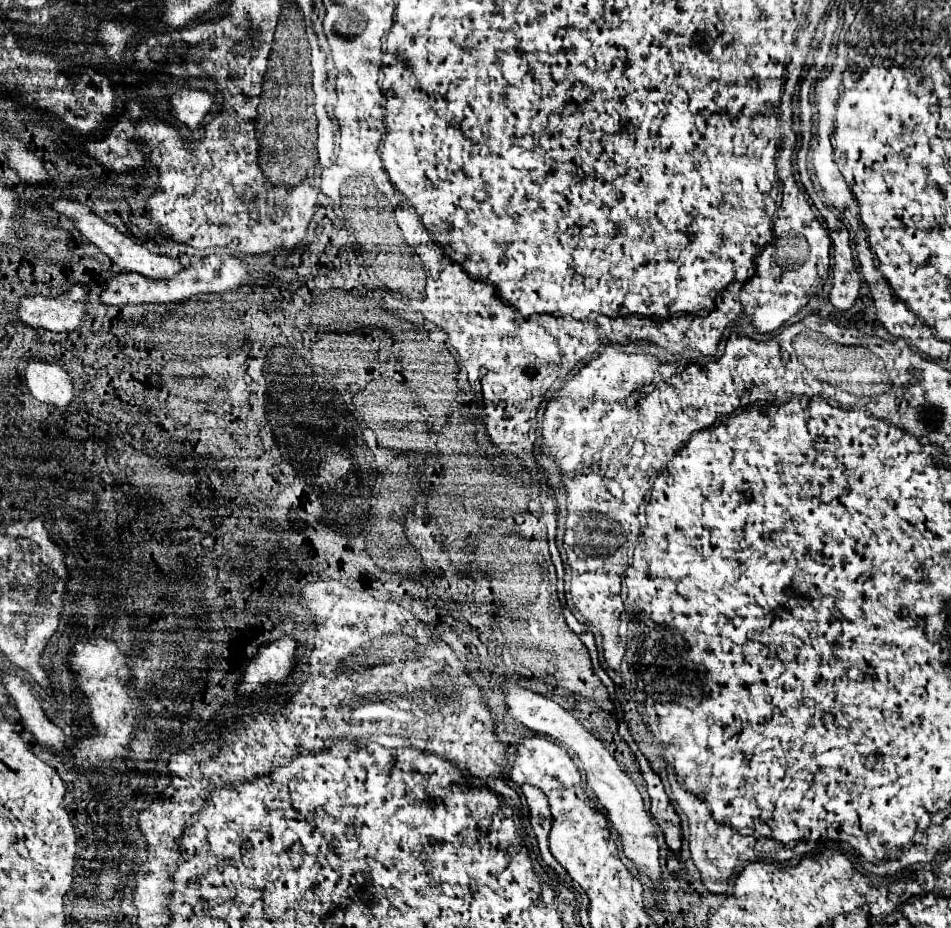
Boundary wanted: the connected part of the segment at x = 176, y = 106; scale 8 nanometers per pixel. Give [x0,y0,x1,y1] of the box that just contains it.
[169,88,214,131]

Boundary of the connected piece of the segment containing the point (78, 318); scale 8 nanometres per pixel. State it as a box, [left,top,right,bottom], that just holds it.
[16,286,86,332]

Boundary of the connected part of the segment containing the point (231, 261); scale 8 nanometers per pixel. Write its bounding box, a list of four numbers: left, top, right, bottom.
[100,252,250,306]

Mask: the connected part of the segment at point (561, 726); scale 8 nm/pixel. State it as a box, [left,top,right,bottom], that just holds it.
[500,682,666,912]

